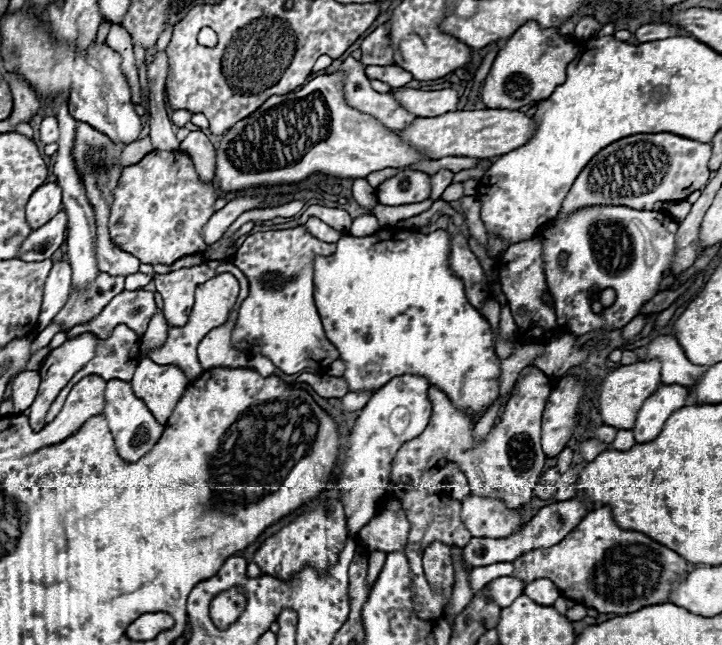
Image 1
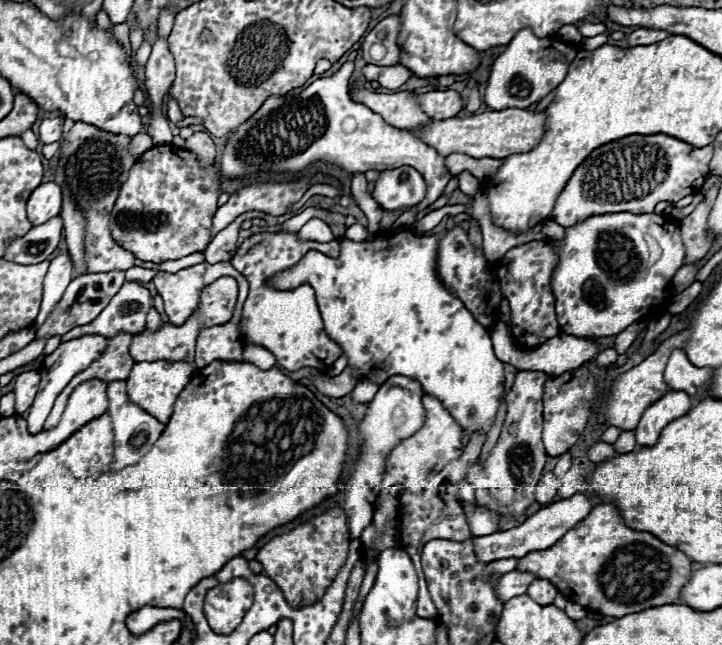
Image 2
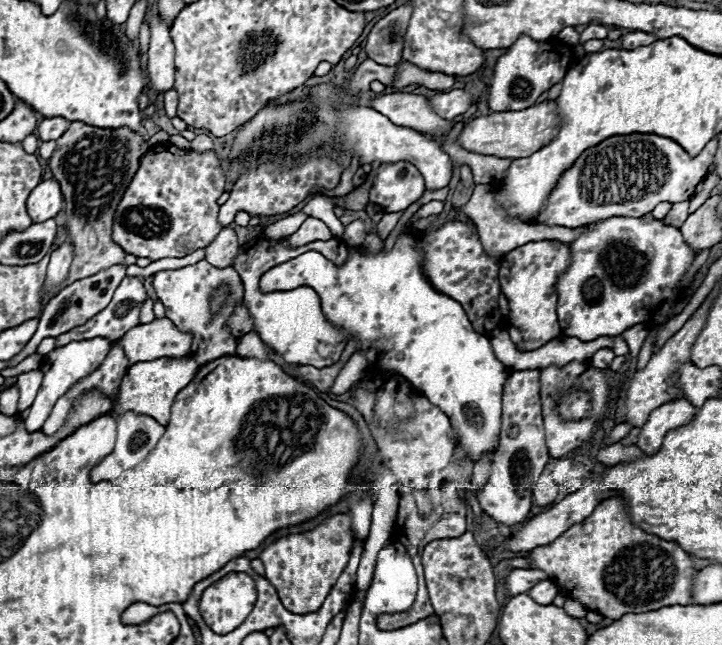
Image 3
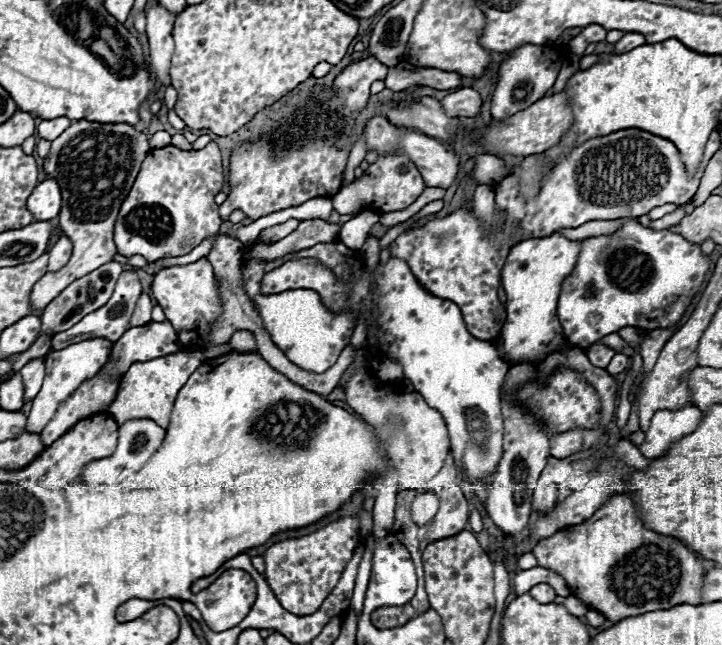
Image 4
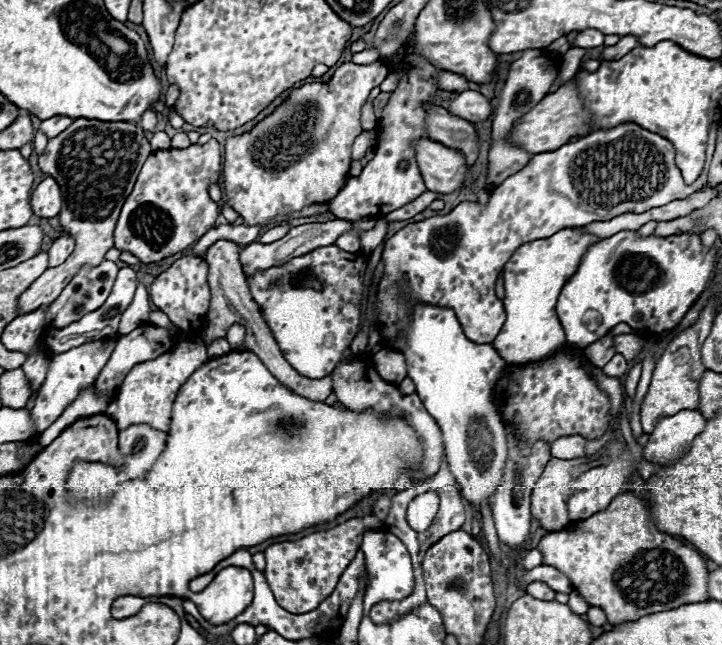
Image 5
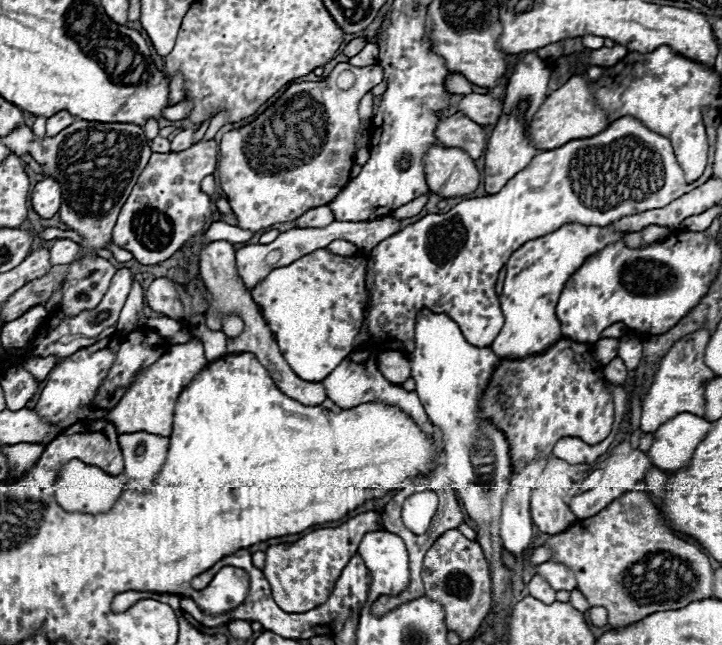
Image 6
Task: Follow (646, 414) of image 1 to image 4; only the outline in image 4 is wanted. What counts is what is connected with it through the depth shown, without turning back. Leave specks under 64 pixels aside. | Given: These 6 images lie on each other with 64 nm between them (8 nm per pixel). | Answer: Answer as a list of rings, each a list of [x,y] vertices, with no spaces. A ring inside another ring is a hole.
[[[684,406],[676,412],[670,410],[660,410],[654,414],[650,430],[646,432],[646,440],[644,444],[640,444],[640,452],[648,458],[662,458],[668,448],[682,440],[684,436],[692,434],[698,424],[702,422],[702,410],[698,410],[696,406]]]

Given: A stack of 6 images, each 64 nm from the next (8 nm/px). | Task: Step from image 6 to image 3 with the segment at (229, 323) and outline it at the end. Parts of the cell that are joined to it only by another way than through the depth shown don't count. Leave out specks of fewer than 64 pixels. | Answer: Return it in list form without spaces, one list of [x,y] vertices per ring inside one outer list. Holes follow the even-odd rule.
[[[254,332],[236,338],[236,354],[238,356],[258,356],[258,360],[268,360],[260,336]]]

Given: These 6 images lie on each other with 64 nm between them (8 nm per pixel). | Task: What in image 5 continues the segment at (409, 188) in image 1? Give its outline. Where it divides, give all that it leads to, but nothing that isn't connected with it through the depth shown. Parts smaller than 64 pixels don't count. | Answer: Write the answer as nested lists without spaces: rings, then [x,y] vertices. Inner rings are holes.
[[[412,32],[402,42],[398,52],[386,60],[388,72],[400,74],[398,86],[396,86],[396,90],[390,92],[390,100],[378,118],[380,134],[378,134],[374,158],[364,166],[360,176],[348,178],[342,192],[338,192],[338,196],[334,200],[330,200],[330,204],[328,204],[328,210],[340,220],[356,222],[360,218],[386,216],[426,192],[412,144],[420,138],[430,138],[426,132],[426,106],[440,104],[436,100],[436,96],[440,92],[438,74],[442,72],[442,68],[428,62],[414,48],[414,44],[416,42],[414,42],[414,32]]]

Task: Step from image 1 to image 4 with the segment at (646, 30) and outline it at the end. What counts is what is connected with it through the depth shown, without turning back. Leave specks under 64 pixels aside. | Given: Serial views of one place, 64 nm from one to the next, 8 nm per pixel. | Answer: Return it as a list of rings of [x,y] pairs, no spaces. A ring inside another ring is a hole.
[[[626,32],[626,34],[616,42],[616,46],[614,46],[612,54],[624,54],[624,52],[630,52],[630,50],[634,50],[634,48],[642,46],[642,44],[644,44],[644,36],[642,36],[642,34]]]

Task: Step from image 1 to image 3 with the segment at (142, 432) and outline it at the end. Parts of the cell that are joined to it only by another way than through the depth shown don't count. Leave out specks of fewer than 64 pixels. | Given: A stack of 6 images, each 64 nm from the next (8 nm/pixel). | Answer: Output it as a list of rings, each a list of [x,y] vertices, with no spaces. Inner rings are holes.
[[[126,412],[126,416],[114,414],[114,418],[118,422],[116,448],[110,456],[106,456],[90,470],[90,482],[118,480],[122,476],[122,470],[138,466],[156,448],[166,430],[154,418],[138,416],[134,412]]]

